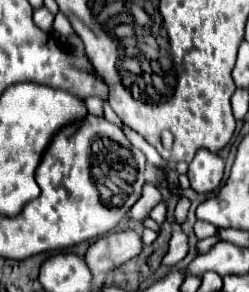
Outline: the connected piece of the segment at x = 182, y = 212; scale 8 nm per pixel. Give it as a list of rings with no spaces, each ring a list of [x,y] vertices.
[[[181,196],[181,199],[178,199],[177,205],[174,210],[175,220],[178,225],[183,224],[186,221],[189,207],[191,202],[185,196]]]

